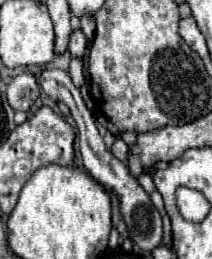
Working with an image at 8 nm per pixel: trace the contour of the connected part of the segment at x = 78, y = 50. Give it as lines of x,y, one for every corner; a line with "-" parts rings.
75,29
75,31
71,33
71,41
69,41
69,51
71,51
71,55
73,55
73,57
75,57
75,55
83,55
83,53
85,53
85,47
87,47
87,39
85,39
83,31
81,31
81,29

